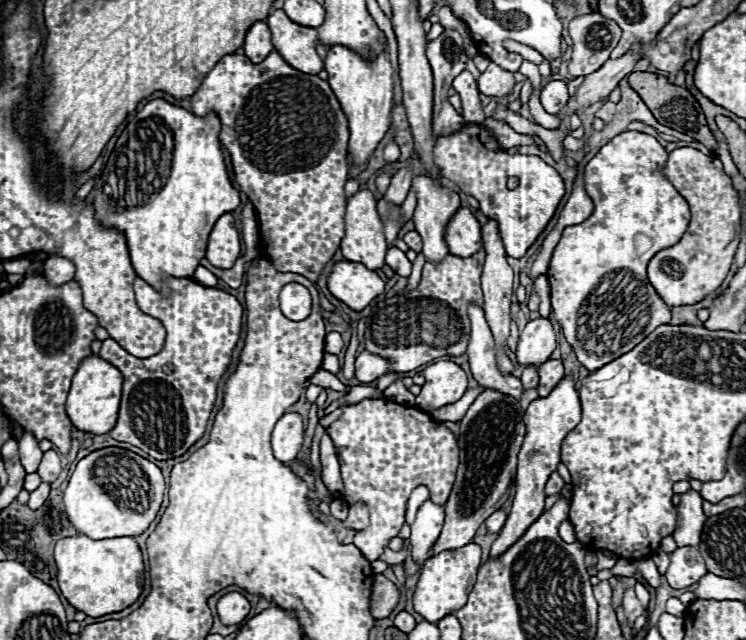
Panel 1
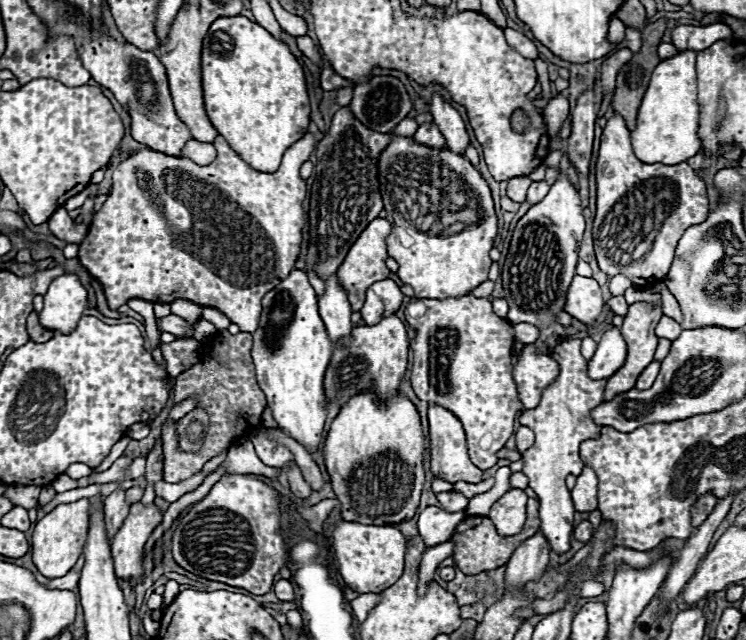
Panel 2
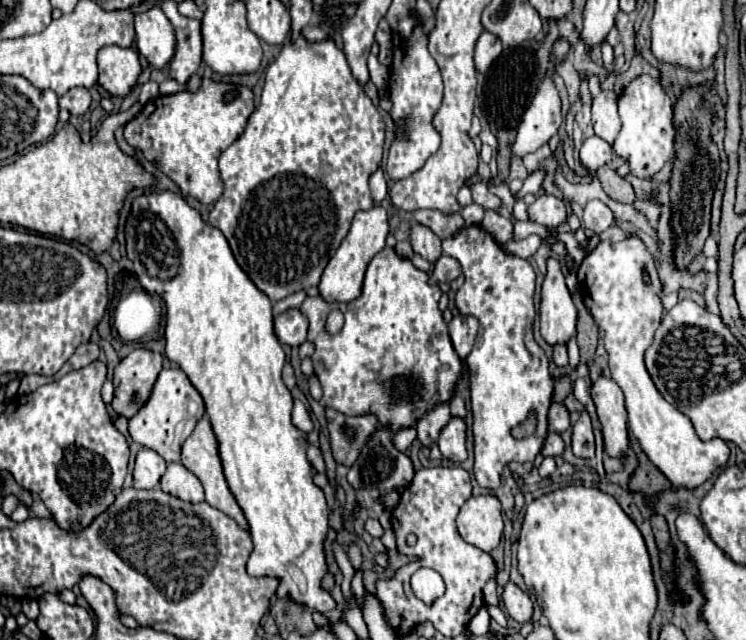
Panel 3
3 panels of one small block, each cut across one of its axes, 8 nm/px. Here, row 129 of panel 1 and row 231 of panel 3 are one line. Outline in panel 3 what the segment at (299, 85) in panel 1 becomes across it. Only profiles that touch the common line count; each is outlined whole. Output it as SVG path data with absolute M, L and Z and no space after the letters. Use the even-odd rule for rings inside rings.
M298 36L294 42L284 44L280 54L276 56L274 64L270 64L268 72L266 72L266 84L264 84L264 90L262 90L260 106L248 118L248 124L246 124L246 130L242 132L242 136L230 148L226 148L220 156L218 168L220 168L220 176L222 176L222 182L224 182L224 192L216 200L216 204L214 204L214 208L208 216L208 224L216 226L226 236L236 262L250 276L250 280L272 302L284 300L286 296L290 296L298 290L306 290L310 286L316 286L320 282L320 276L322 276L330 256L336 252L342 238L348 234L350 222L352 222L356 210L358 208L368 210L370 206L374 206L374 200L372 200L370 188L368 188L368 178L378 168L378 164L382 160L382 150L384 150L384 122L382 122L382 116L380 116L378 108L372 104L372 100L368 98L368 94L364 92L364 88L352 76L344 52L340 48L336 48L332 38L328 38L324 42L308 42L304 36Z

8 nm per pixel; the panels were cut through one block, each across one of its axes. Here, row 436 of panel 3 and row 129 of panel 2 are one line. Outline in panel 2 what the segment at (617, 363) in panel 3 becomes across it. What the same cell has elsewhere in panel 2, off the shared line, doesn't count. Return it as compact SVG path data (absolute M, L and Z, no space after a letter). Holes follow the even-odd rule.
M684 50L672 58L662 60L644 94L636 130L632 132L632 146L636 156L646 164L680 164L700 152L702 140L698 138L698 98L696 98L696 52Z

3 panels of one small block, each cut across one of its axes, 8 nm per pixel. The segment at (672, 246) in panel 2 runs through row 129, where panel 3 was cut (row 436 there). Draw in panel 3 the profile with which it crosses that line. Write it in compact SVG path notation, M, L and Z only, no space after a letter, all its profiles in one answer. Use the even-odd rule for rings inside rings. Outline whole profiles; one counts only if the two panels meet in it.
M600 376L590 386L590 396L596 404L596 411L602 424L603 441L610 456L620 458L622 452L628 448L628 434L626 434L626 408L624 408L624 394L620 386L612 378Z

